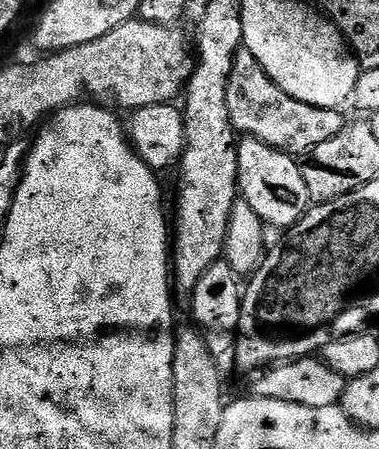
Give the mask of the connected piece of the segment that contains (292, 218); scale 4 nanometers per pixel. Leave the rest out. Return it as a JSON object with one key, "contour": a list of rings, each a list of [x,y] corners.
{"contour":[[[243,137],[237,145],[237,175],[239,197],[263,220],[264,226],[271,225],[278,231],[295,226],[307,213],[312,198],[302,178],[300,162],[290,153],[282,153],[255,137]]]}

